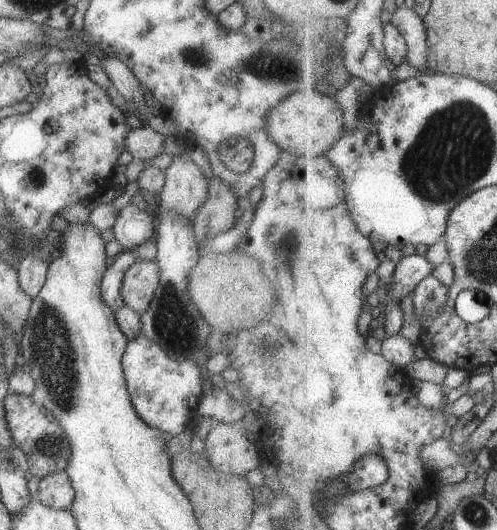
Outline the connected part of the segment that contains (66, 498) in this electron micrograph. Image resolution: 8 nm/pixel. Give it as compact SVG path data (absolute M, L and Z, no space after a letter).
M65 471L51 472L39 482L38 492L35 494L41 504L55 509L70 509L76 497L71 480Z

